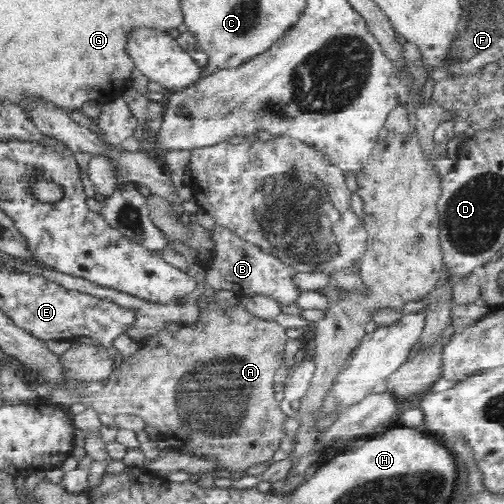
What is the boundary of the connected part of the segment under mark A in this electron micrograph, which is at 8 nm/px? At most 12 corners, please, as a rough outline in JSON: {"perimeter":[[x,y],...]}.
{"perimeter":[[218,289],[99,392],[52,403],[136,415],[222,470],[287,436],[277,320]]}

